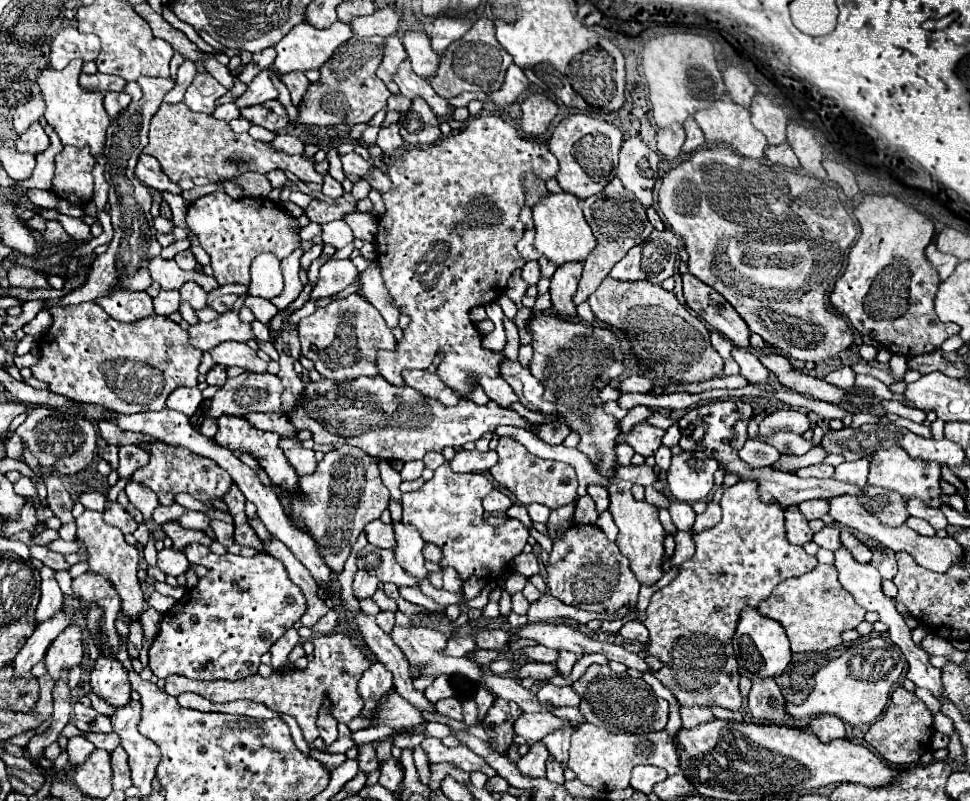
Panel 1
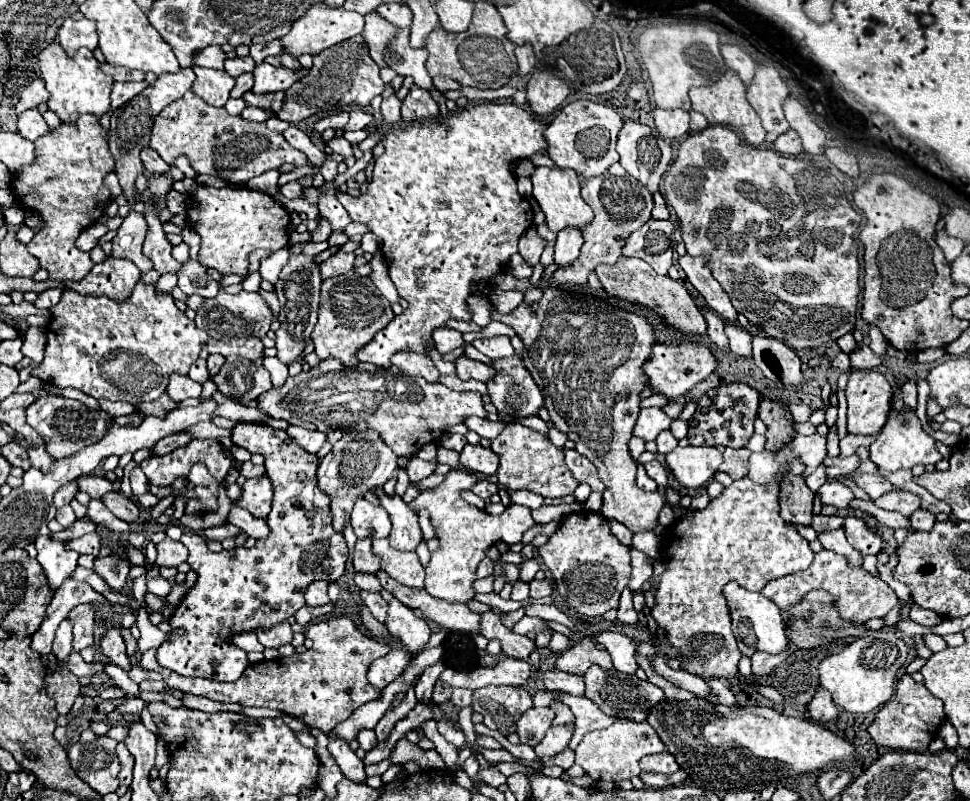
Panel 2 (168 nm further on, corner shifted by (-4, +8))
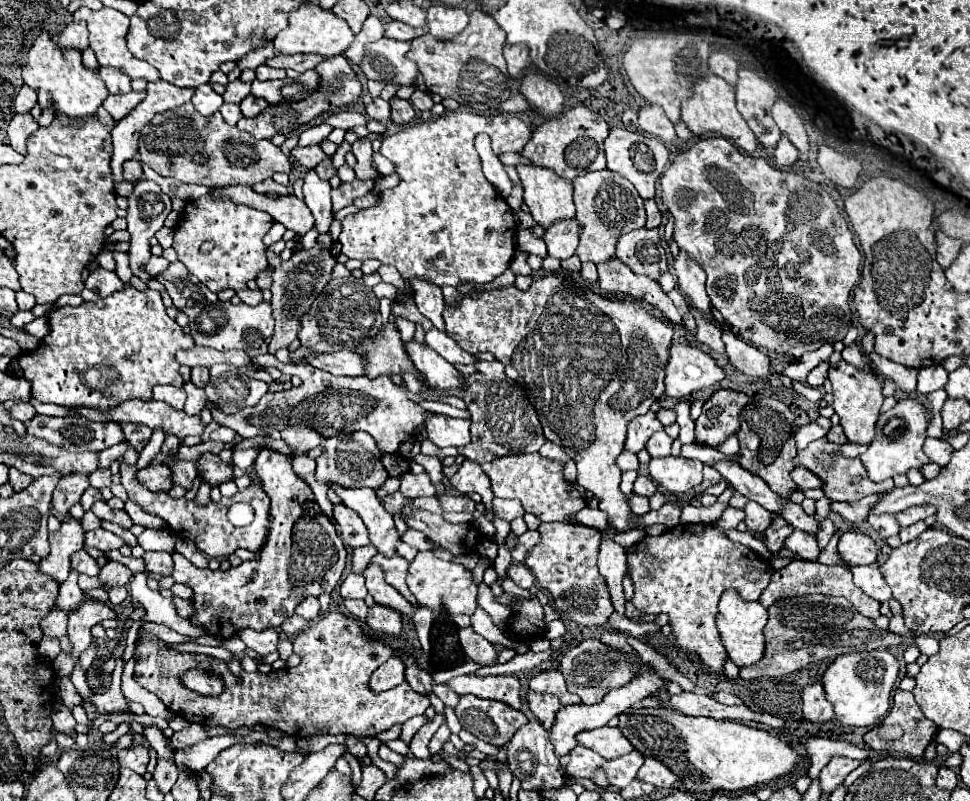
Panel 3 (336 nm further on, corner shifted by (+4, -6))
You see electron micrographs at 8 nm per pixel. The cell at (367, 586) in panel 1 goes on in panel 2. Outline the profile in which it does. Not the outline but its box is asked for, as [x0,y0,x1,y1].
[353,538,379,574]

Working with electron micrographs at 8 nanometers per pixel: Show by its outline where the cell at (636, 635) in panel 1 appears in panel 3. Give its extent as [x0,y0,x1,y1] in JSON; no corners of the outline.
[599,530,627,614]

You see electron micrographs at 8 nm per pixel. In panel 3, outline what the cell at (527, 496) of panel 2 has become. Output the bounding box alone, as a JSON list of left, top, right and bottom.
[493,498,525,522]

